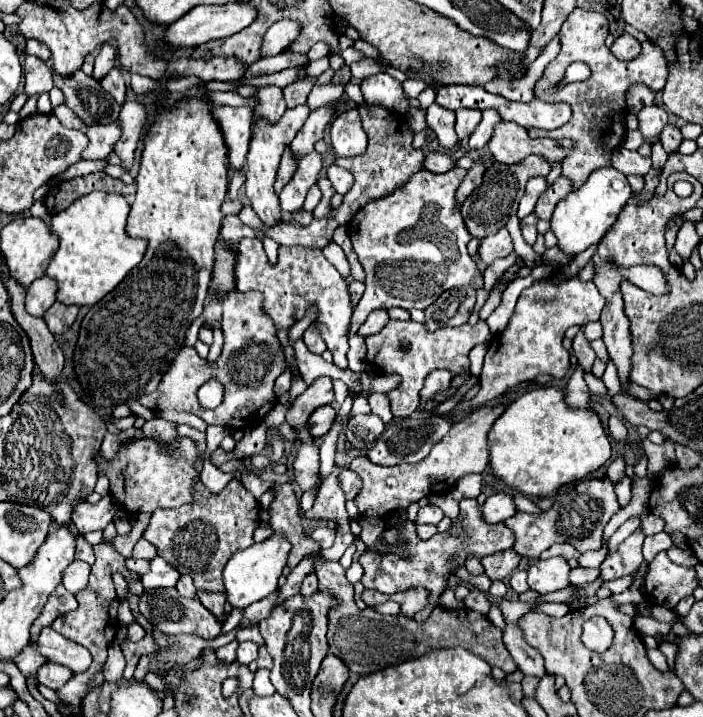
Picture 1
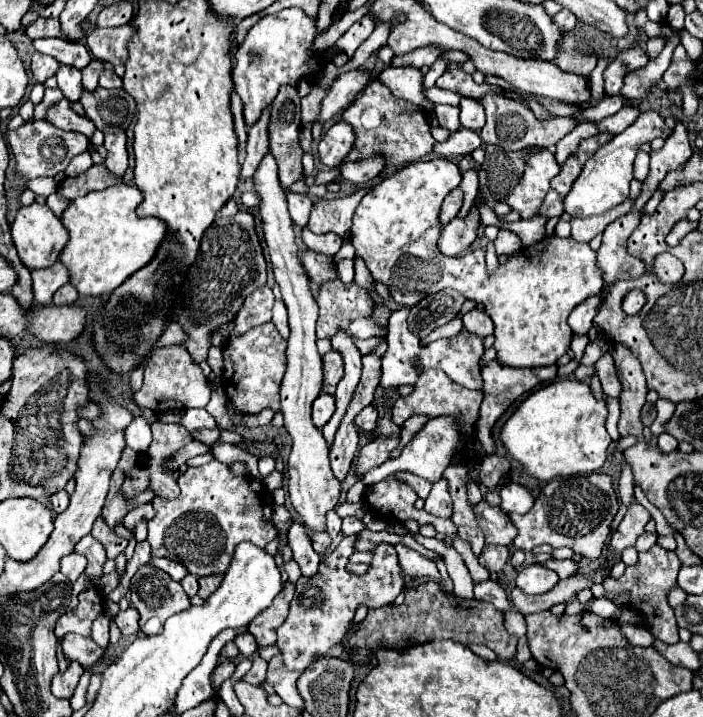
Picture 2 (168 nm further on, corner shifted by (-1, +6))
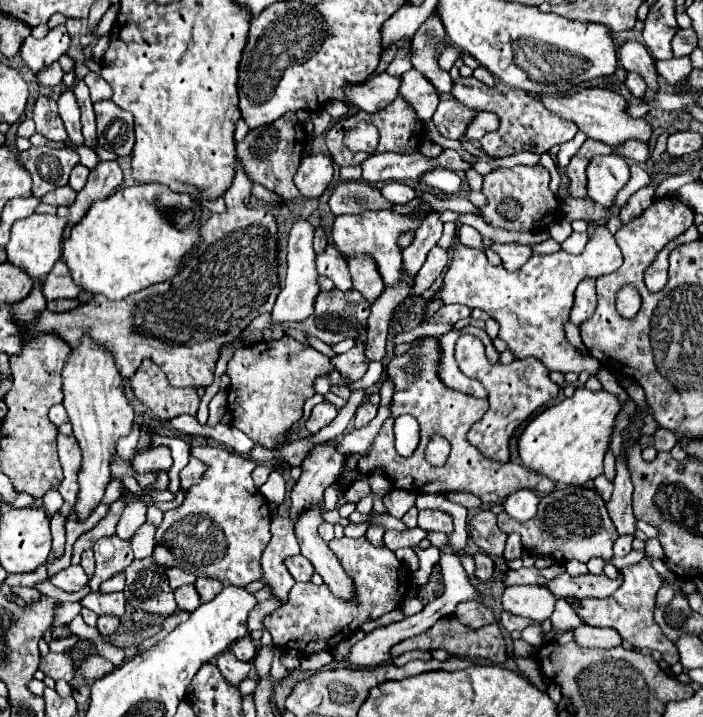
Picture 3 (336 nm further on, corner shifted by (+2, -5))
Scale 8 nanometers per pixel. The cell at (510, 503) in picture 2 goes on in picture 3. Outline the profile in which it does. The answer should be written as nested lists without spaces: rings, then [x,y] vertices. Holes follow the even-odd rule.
[[[516,490],[504,502],[504,510],[518,522],[530,520],[536,514],[536,508],[538,508],[538,496],[532,490]]]

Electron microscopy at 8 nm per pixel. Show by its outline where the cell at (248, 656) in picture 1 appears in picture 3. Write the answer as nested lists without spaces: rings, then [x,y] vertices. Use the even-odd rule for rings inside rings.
[[[244,636],[242,640],[236,640],[236,642],[232,644],[232,652],[236,654],[238,660],[250,662],[250,660],[256,656],[258,646],[256,646],[256,642],[254,642],[250,636]]]

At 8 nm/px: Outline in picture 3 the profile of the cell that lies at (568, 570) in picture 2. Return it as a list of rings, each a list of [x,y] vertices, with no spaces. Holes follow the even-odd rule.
[[[552,564],[550,568],[538,570],[538,568],[520,568],[520,570],[506,570],[504,574],[504,586],[512,584],[546,584],[546,580],[552,580],[556,574],[564,572],[564,564]]]

